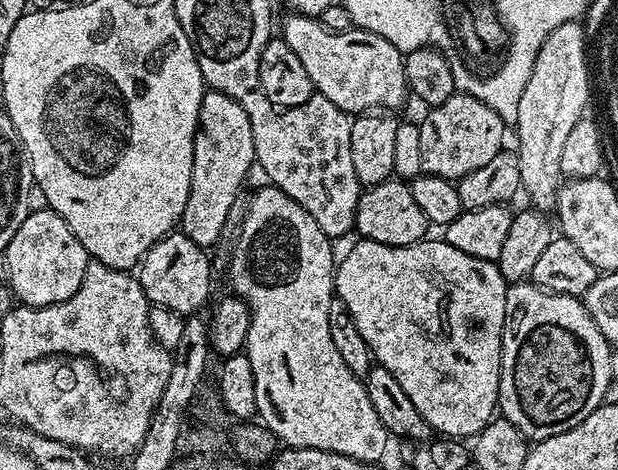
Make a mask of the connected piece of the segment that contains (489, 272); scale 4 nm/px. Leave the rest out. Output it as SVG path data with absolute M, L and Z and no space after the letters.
M371 238L358 240L358 243L343 258L341 255L337 263L334 271L334 293L337 301L342 302L344 308L348 308L348 312L352 312L352 321L356 324L356 328L360 328L360 336L368 340L368 348L374 354L375 363L392 372L396 384L400 384L400 388L404 388L404 392L408 395L408 400L416 404L416 412L424 416L431 431L447 438L470 440L492 421L498 410L498 393L502 375L502 329L508 279L495 263L480 260L476 256L468 256L468 252L460 252L460 248L452 248L452 244L444 240L430 241L413 242L407 246L389 246L373 242Z

